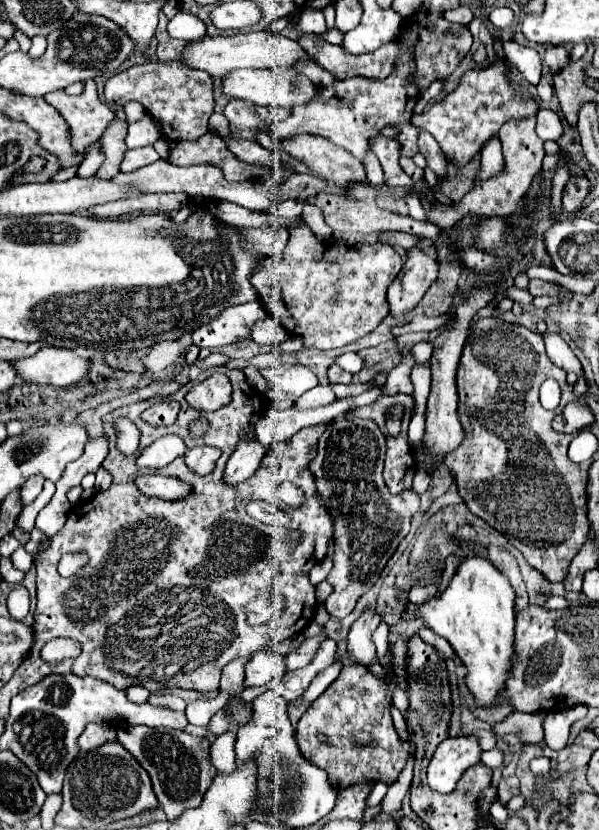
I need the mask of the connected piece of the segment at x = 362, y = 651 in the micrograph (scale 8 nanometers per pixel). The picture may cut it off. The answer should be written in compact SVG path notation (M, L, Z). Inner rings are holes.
M365 608L361 616L351 624L349 636L347 636L347 656L351 660L357 660L361 664L371 664L375 660L375 646L371 642L373 630L379 626L381 616L375 608Z

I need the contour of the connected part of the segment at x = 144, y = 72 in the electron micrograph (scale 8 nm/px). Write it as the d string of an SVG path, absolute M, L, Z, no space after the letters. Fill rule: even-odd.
M147 62L137 64L121 74L111 76L105 82L105 98L109 104L125 106L131 100L137 100L145 110L161 122L163 136L169 140L197 140L207 128L207 120L213 114L213 78L202 70L191 70L173 62Z

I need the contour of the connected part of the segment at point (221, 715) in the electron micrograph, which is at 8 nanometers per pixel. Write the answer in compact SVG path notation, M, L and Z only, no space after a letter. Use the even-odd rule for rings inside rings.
M227 703L223 710L219 710L215 716L213 716L213 720L209 722L209 730L211 732L215 732L215 734L223 734L223 732L227 732L227 730L232 728L230 721L227 719L227 707L230 706L231 703Z

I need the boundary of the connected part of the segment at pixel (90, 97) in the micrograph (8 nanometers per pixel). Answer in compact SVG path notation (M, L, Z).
M88 79L84 84L85 92L81 96L69 96L63 90L45 96L45 100L67 118L67 124L71 126L71 142L77 152L95 142L109 126L109 120L115 118L113 110L97 96L97 82Z

